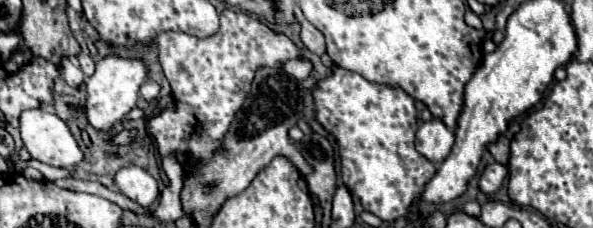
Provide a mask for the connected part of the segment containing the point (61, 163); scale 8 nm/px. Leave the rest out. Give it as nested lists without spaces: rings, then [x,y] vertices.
[[[26,109],[20,115],[20,135],[32,159],[54,167],[76,167],[82,151],[66,123],[50,109]]]

